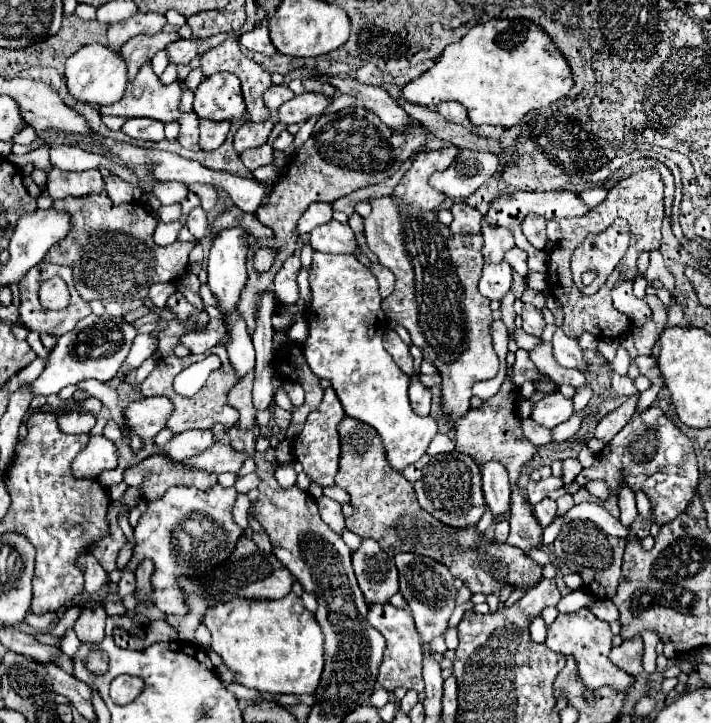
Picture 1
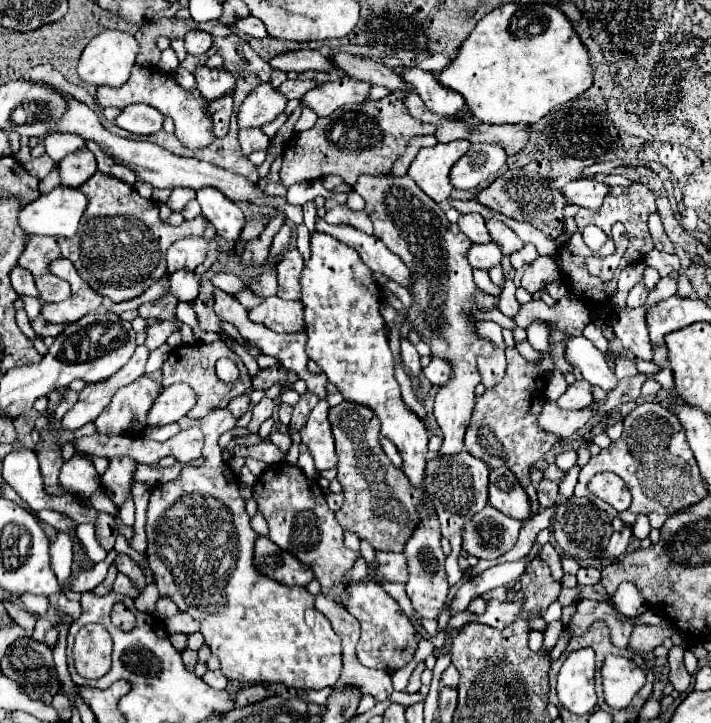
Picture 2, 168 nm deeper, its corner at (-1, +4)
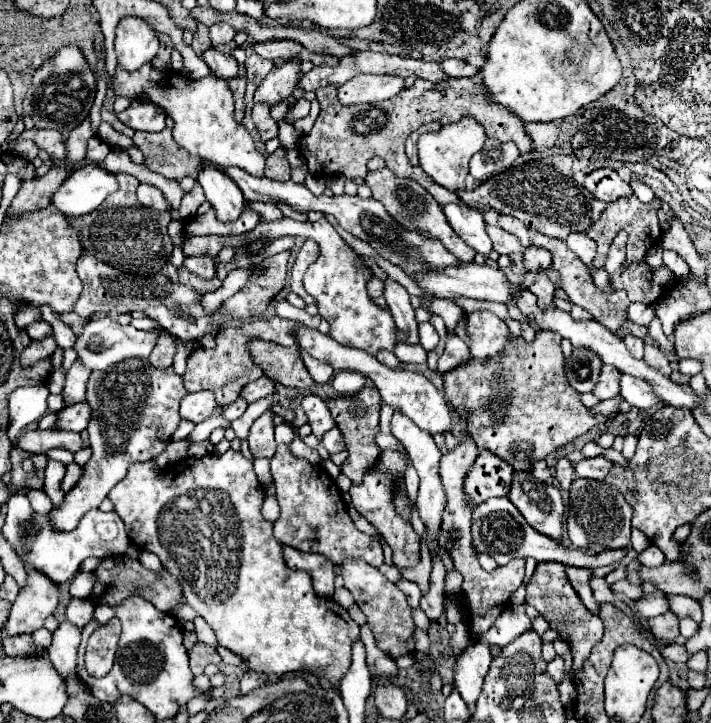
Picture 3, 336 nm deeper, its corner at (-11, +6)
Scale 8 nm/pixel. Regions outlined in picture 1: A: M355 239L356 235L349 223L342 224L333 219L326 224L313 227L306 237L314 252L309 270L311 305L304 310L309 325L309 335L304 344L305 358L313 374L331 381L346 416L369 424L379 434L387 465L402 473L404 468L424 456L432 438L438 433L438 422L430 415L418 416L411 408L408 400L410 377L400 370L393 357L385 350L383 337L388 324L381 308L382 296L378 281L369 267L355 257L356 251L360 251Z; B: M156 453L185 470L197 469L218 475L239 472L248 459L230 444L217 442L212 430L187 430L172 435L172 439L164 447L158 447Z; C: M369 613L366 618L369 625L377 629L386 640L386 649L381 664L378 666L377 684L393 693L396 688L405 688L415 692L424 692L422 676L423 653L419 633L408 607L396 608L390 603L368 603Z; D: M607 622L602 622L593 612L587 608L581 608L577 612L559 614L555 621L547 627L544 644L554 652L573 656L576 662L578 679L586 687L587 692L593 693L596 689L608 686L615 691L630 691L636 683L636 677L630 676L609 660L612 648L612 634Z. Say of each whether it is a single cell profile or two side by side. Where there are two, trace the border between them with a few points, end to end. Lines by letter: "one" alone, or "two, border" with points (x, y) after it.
A: two, border (314, 251), (350, 253), (353, 255)
B: two, border (216, 441), (213, 445), (191, 457), (176, 459), (163, 452), (161, 454)
C: one
D: one

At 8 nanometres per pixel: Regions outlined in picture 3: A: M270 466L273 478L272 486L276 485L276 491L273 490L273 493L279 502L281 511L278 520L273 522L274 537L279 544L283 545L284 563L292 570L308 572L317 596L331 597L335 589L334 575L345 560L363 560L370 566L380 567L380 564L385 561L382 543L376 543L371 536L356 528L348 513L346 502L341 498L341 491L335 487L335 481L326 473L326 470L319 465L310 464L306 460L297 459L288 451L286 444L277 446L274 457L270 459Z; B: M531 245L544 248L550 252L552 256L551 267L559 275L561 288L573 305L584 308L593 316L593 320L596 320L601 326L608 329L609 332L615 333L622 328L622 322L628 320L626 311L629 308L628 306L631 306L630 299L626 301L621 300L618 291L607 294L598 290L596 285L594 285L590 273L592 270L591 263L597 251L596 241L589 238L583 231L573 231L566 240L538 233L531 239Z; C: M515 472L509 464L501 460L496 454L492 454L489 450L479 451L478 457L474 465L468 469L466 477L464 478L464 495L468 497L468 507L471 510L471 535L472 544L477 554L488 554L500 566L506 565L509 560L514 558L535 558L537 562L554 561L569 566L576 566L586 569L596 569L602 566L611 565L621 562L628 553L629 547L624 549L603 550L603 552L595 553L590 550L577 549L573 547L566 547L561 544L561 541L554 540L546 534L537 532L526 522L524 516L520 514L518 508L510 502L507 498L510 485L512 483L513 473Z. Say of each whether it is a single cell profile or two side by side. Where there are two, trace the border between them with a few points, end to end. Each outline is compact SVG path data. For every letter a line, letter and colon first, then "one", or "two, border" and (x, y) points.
A: two, border (283, 545), (289, 545), (302, 551), (320, 553), (336, 569)
B: two, border (566, 240), (567, 245), (591, 269)
C: two, border (506, 497), (492, 496), (471, 511)

